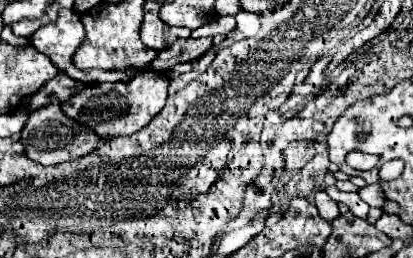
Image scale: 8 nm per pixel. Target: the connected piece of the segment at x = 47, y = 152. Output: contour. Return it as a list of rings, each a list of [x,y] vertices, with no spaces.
[[[51,96],[47,106],[41,106],[39,110],[31,112],[31,116],[23,128],[23,136],[21,136],[21,142],[25,144],[27,158],[31,158],[33,162],[39,162],[43,166],[53,166],[53,164],[69,162],[69,160],[75,160],[81,156],[89,156],[91,152],[97,150],[101,140],[103,138],[97,136],[95,130],[85,128],[79,122],[67,118],[55,96]]]

